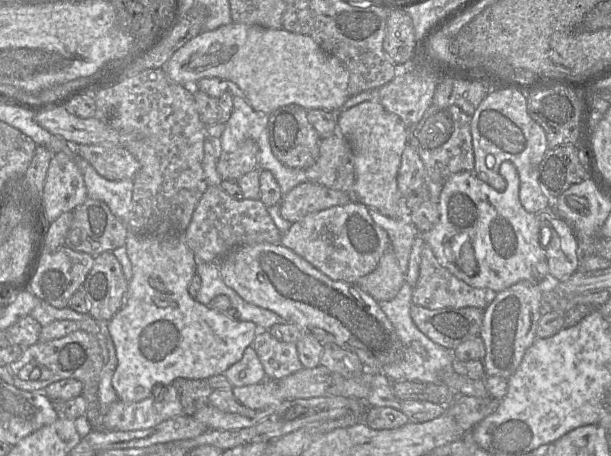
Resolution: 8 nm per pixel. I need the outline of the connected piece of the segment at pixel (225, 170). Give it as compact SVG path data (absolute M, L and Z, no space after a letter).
M253 140L244 141L234 152L222 153L216 170L224 181L237 181L243 175L258 168L258 146Z

